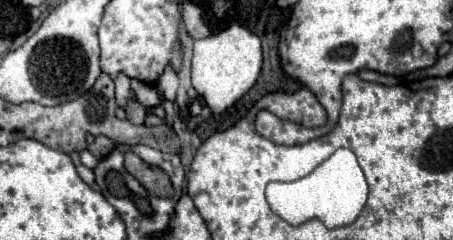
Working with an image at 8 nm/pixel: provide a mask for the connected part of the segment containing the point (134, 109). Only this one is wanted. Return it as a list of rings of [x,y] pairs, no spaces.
[[[132,100],[132,102],[128,104],[126,112],[128,112],[128,120],[130,120],[132,124],[136,124],[136,126],[142,126],[142,124],[144,124],[146,112],[144,112],[144,108],[142,108],[136,100]]]

